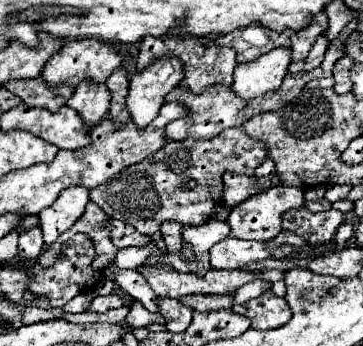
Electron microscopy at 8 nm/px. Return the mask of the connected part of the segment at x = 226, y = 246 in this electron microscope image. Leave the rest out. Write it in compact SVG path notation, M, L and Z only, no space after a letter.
M280 232L278 238L274 238L272 242L266 242L266 244L224 238L216 246L212 246L210 264L216 270L238 270L250 262L260 262L266 258L272 258L272 250L282 244L292 244L298 250L304 248L304 240L300 236L290 234L290 232Z

